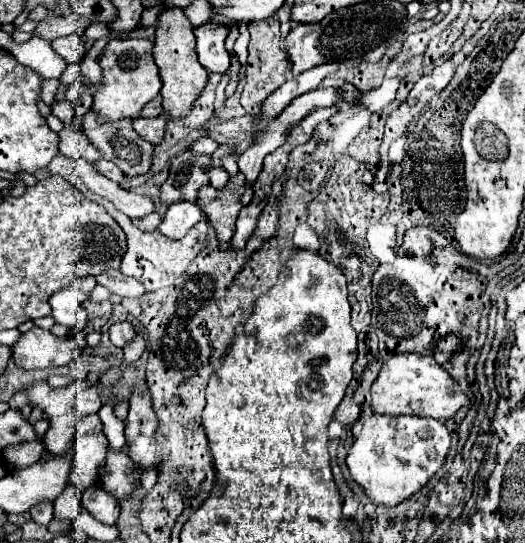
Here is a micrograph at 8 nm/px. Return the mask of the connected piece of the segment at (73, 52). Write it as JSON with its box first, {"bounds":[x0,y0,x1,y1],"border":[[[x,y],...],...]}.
{"bounds":[52,34,84,64],"border":[[[70,34],[70,36],[62,36],[56,38],[52,42],[52,48],[68,62],[68,64],[78,64],[84,60],[84,44],[82,38],[78,34]]]}

